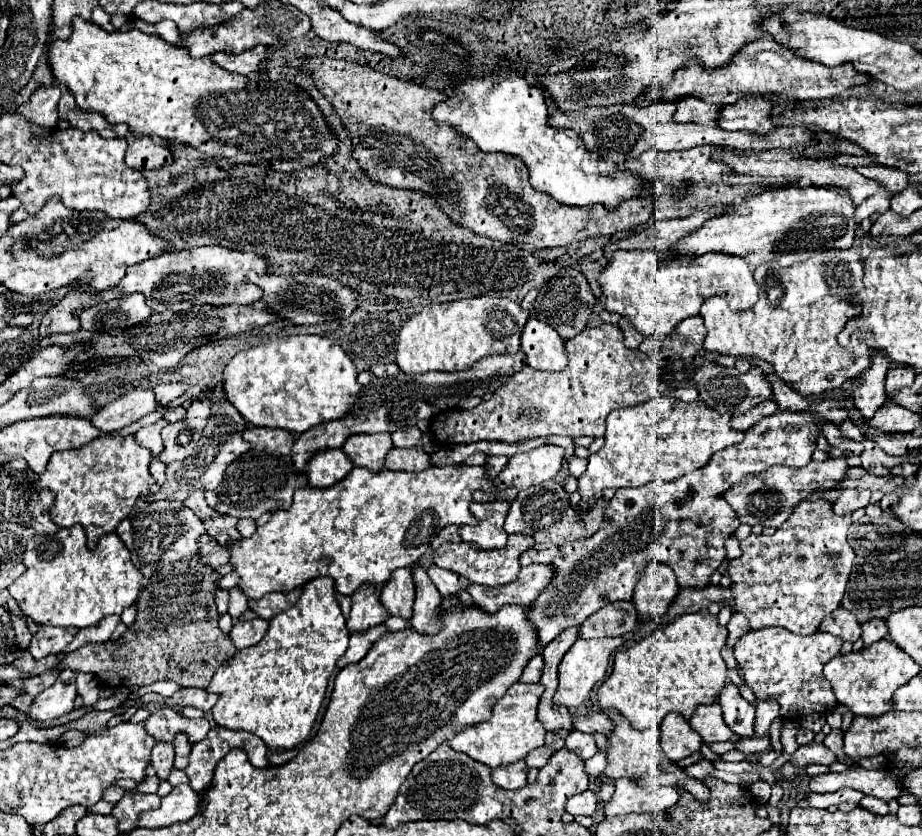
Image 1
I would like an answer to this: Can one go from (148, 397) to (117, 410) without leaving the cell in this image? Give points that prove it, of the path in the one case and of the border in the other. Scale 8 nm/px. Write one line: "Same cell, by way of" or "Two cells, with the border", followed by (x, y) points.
Same cell, by way of (133, 403)

